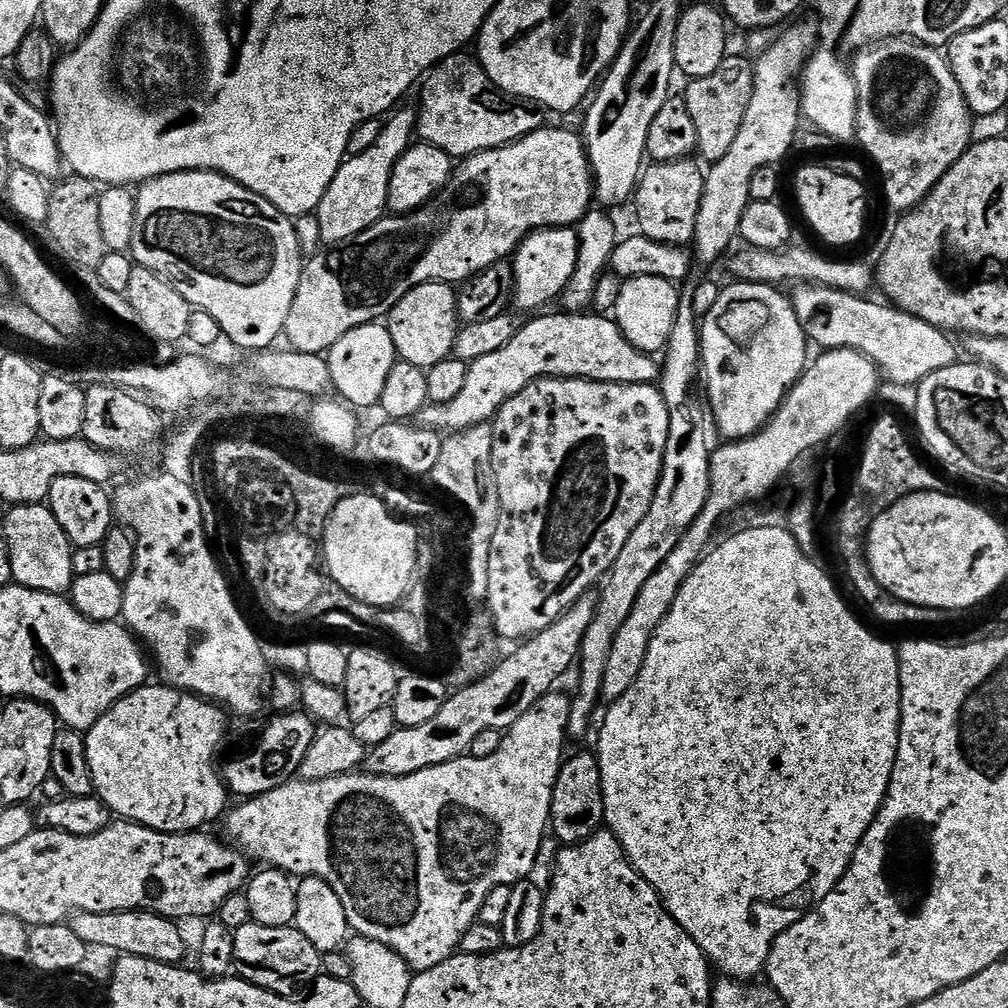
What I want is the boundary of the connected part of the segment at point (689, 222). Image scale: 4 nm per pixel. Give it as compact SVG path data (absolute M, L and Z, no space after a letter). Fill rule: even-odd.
M695 159L675 160L665 164L649 163L643 169L634 193L638 232L654 242L691 245L694 226L698 222L698 206L702 206L705 169Z

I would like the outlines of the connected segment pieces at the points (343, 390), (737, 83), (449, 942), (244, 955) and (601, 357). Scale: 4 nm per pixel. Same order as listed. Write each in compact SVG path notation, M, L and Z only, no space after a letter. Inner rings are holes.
M380 322L363 324L350 330L350 334L342 334L342 338L338 338L338 342L328 349L326 359L335 395L356 410L375 409L379 405L386 377L398 362L394 338L390 338L387 327Z
M729 54L724 57L722 66L714 70L714 74L687 81L688 89L683 89L682 95L686 102L686 110L690 110L690 119L694 121L694 130L698 130L696 152L701 161L708 160L709 165L714 165L726 158L730 146L738 138L738 130L742 130L742 118L746 118L746 110L750 110L755 73L756 69L751 59L748 61L744 56Z
M553 690L536 703L514 726L507 729L504 741L497 746L496 752L489 756L472 756L465 754L450 762L442 762L442 766L430 766L430 770L418 770L418 774L405 776L373 776L371 774L349 774L338 778L326 778L318 782L306 782L293 778L288 783L278 786L261 796L245 799L236 809L227 813L223 821L224 828L228 831L226 840L233 848L239 848L249 861L261 860L261 865L269 868L278 868L287 872L293 878L317 876L326 881L330 890L342 898L342 910L346 910L348 927L357 936L365 936L374 942L382 942L390 946L408 963L409 968L416 972L425 972L451 956L457 955L460 940L470 930L472 924L480 919L482 902L496 886L506 886L520 883L529 879L536 868L536 859L540 856L540 847L544 844L544 832L549 831L552 815L550 802L554 798L554 782L558 778L562 761L565 759L564 740L568 736L568 723L570 722L571 699L563 696L560 690Z
M249 922L246 926L235 929L234 958L234 968L239 979L249 980L254 986L268 992L277 992L280 996L291 997L299 993L296 992L299 988L307 989L315 985L322 975L322 953L316 949L314 942L310 942L310 938L306 938L306 934L302 934L295 926L275 928Z
M559 310L553 316L536 314L520 329L510 342L492 354L469 363L462 394L451 402L429 404L418 417L419 427L433 428L441 434L461 432L479 424L487 424L496 411L514 394L526 390L530 382L550 378L563 380L593 380L603 384L656 384L662 364L653 353L638 350L622 334L615 319L604 314Z

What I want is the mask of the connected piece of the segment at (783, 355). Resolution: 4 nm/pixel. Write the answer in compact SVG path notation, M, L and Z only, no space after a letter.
M732 282L721 291L718 302L700 325L700 363L702 384L708 387L706 404L711 419L720 427L720 432L729 441L745 440L759 432L771 420L772 415L804 374L810 363L810 341L798 322L791 299L780 293L779 287L770 284Z

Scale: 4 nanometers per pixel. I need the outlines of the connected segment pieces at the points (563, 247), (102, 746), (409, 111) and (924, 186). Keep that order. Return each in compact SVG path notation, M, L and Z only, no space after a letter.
M575 227L571 228L541 228L539 232L524 239L514 253L511 261L512 273L516 290L514 293L515 307L520 307L527 314L544 310L552 299L563 297L564 289L568 287L570 278L578 262L578 246L580 237Z
M155 683L136 688L129 696L123 696L88 729L84 741L94 792L104 801L104 805L125 821L159 832L194 832L208 826L204 824L211 820L219 821L226 812L224 803L230 800L230 793L220 779L217 764L218 753L225 743L226 712L201 696Z
M397 107L391 113L382 134L378 134L370 150L362 150L362 154L345 159L338 174L334 174L334 182L330 182L326 194L322 194L322 202L316 207L315 214L325 245L345 244L350 238L362 234L362 230L384 219L388 206L390 174L394 174L398 158L402 158L404 151L412 147L416 136L417 109L404 107Z
M907 38L881 40L878 44L859 49L855 53L854 59L856 61L851 61L850 71L858 90L858 118L856 119L858 144L861 144L876 159L876 164L880 167L881 174L888 176L889 206L897 208L897 213L900 214L911 212L912 209L919 206L932 193L934 186L938 186L938 182L946 174L946 170L950 170L950 166L954 166L954 162L958 162L958 158L962 158L962 154L968 149L969 144L973 143L972 125L974 117L970 111L968 97L965 96L964 88L960 85L960 79L956 77L956 71L953 70L947 55L940 48L931 48L929 44L923 44L917 40L909 40Z

